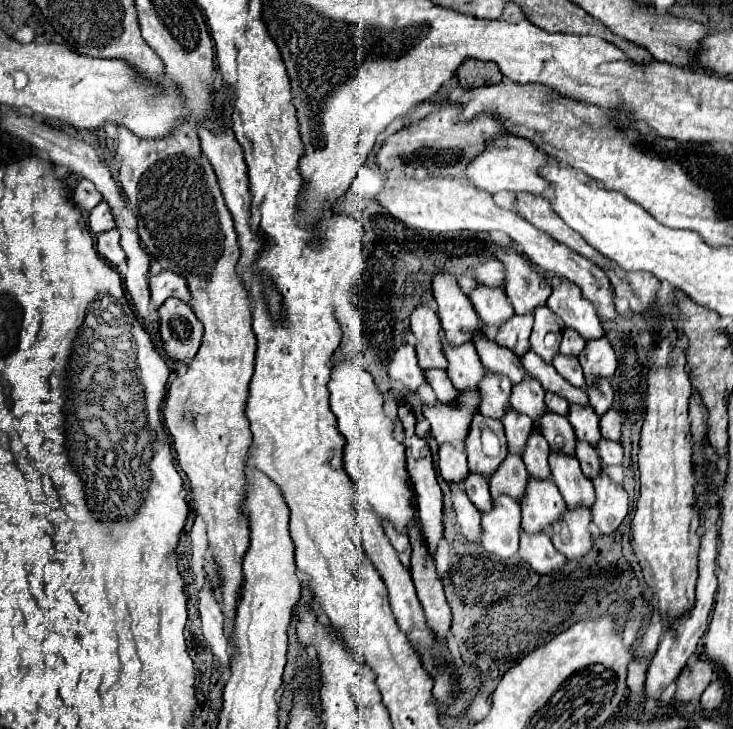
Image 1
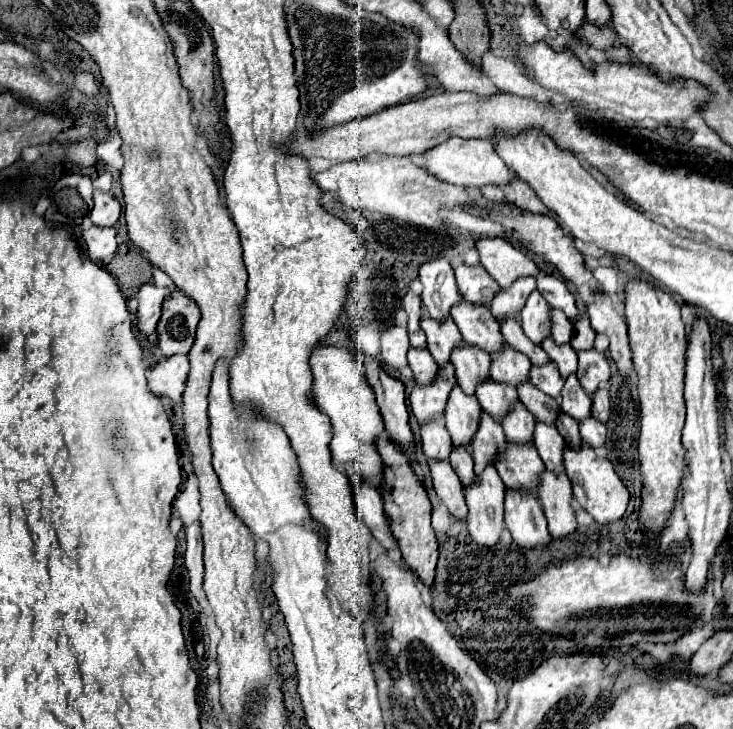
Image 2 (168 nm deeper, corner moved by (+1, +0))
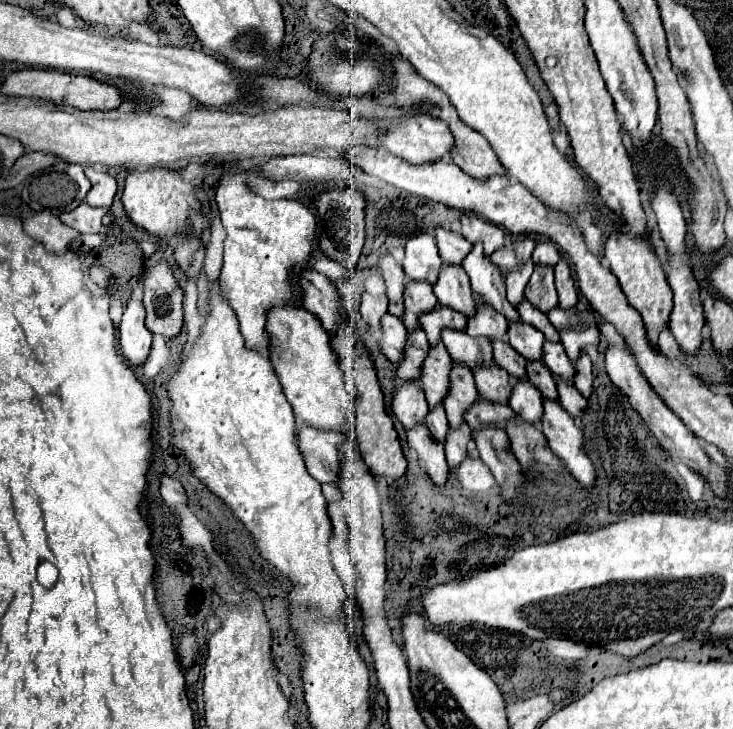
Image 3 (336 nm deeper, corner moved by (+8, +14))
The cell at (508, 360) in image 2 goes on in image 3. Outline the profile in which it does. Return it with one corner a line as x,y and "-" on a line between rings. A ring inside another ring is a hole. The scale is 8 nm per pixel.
475,300
475,314
467,318
465,332
469,336
485,336
487,340
509,340
507,336
509,322
505,316
501,316
497,310
493,310
489,304

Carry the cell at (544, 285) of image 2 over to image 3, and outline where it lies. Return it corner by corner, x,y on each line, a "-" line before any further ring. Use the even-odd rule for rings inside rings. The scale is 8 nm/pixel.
537,242
531,258
535,262
539,262
539,264
555,266
557,264
557,258
561,258
561,254
559,254
559,250
557,250
557,246
553,242

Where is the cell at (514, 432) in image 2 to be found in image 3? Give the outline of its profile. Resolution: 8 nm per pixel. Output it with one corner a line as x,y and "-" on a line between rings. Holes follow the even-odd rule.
493,360
489,364
475,364
471,368
475,386
481,396
493,402
507,404
509,402
509,392
511,392
511,378
509,374
497,366

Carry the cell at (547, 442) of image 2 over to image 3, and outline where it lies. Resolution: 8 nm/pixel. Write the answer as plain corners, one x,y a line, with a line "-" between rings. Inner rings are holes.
517,380
513,382
513,390
509,396
509,406
515,414
529,420
531,424
541,422
541,394
529,380

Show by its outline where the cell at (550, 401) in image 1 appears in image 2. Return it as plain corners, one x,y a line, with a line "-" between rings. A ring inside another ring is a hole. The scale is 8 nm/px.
548,364
548,366
532,366
530,382
538,390
542,390
544,394
548,394
552,398
558,398
560,392
562,392
562,386
564,386
564,378
558,374
558,370
556,370
554,364

